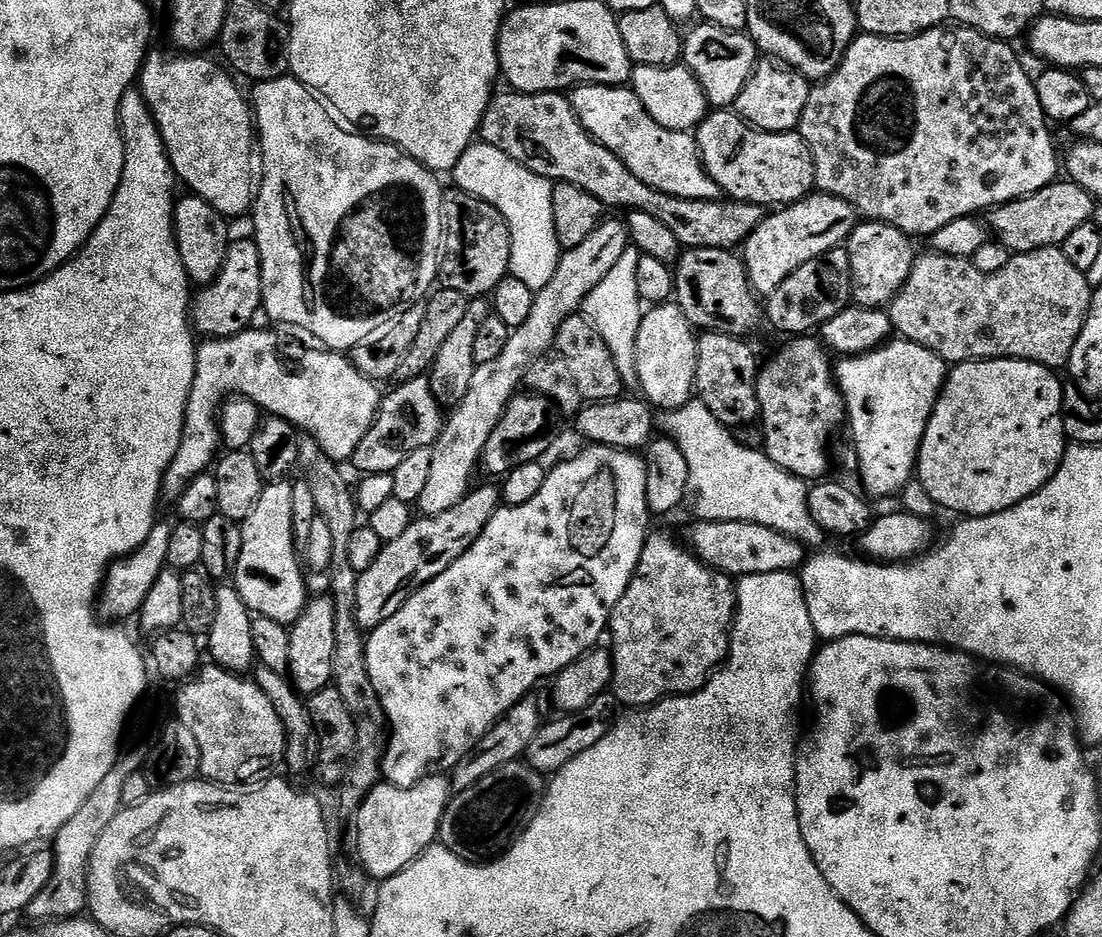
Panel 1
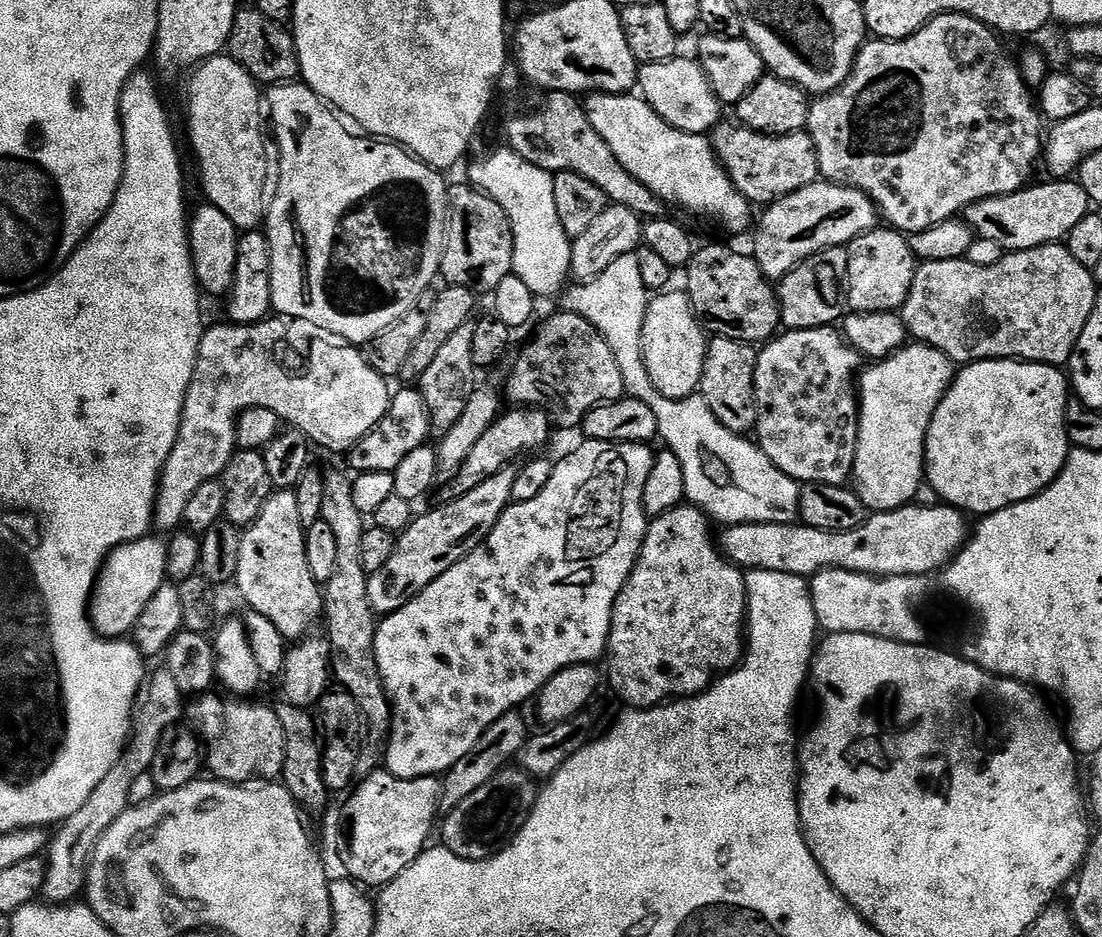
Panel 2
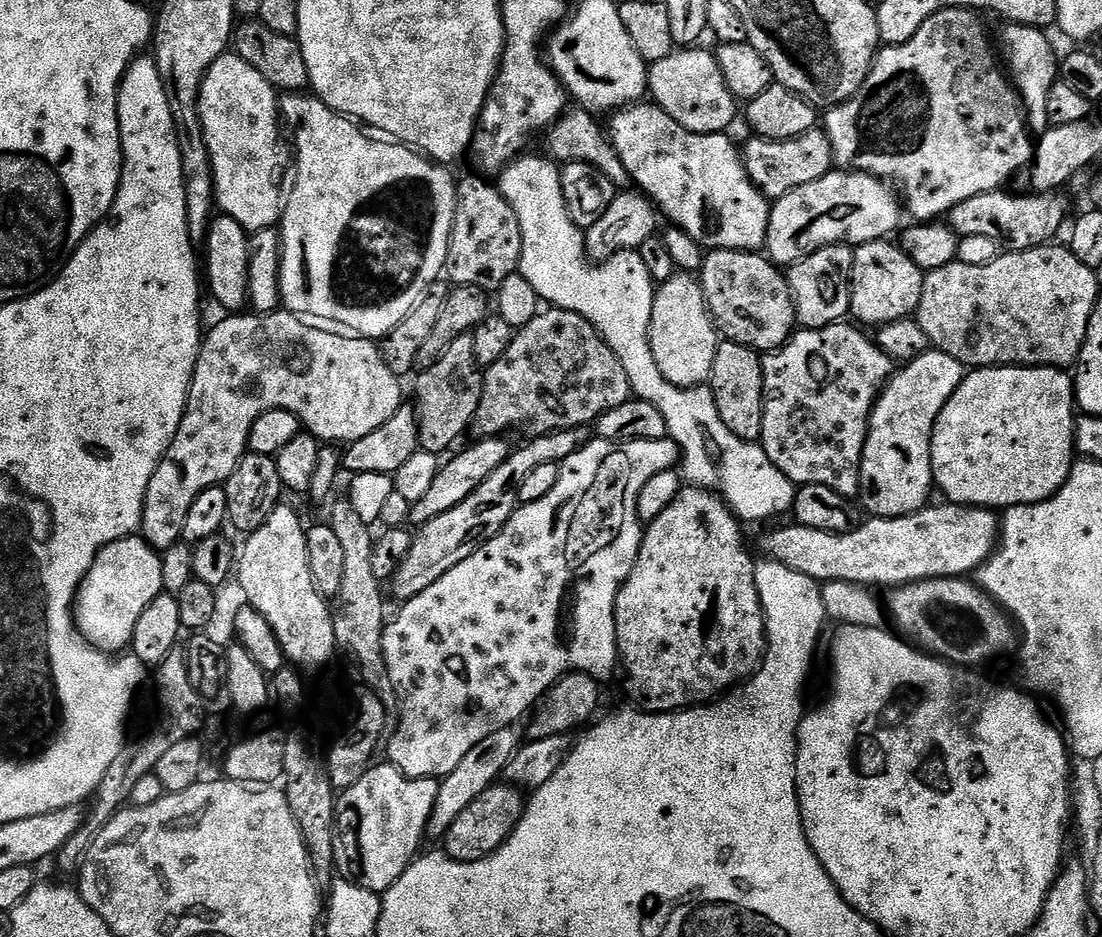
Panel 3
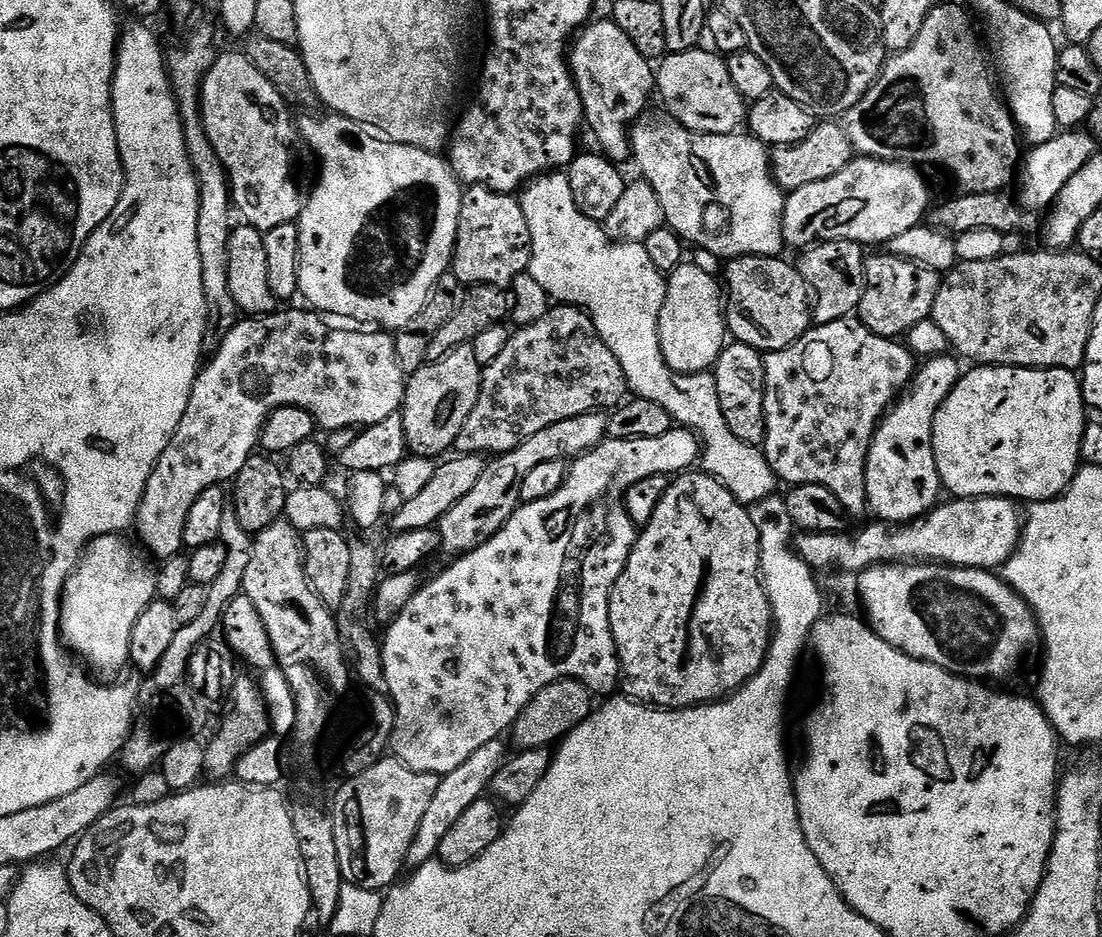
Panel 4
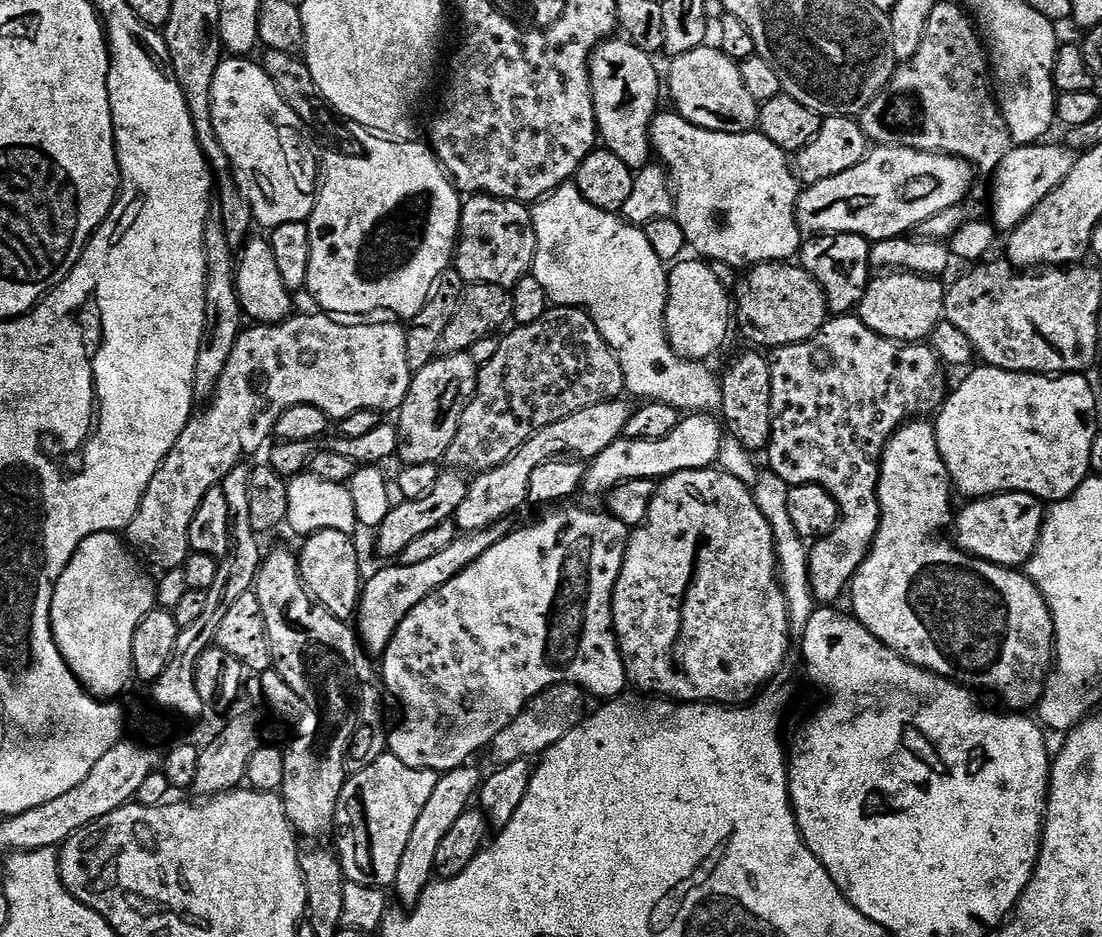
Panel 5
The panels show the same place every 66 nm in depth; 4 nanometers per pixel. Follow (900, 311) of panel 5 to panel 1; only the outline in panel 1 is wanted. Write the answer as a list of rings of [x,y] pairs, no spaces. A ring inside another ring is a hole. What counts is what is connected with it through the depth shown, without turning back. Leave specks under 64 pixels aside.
[[[868,220],[857,223],[856,229],[848,235],[846,247],[850,258],[850,278],[852,279],[852,300],[863,308],[887,309],[892,299],[906,286],[912,268],[916,265],[918,252],[912,249],[913,237],[907,236],[893,224],[884,224],[881,220]]]

